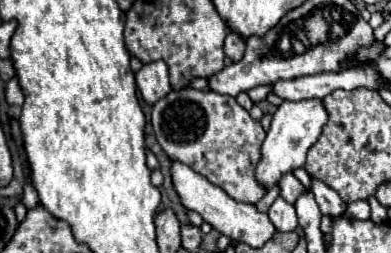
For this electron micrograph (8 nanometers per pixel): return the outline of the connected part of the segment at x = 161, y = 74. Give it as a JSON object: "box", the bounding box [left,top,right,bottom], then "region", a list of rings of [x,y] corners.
{"box":[136,61,172,105],"region":[[[164,61],[146,63],[136,73],[136,83],[138,83],[138,89],[140,89],[142,99],[148,105],[154,105],[158,99],[166,97],[172,91],[170,81],[168,81],[168,69],[166,69],[166,63]]]}

